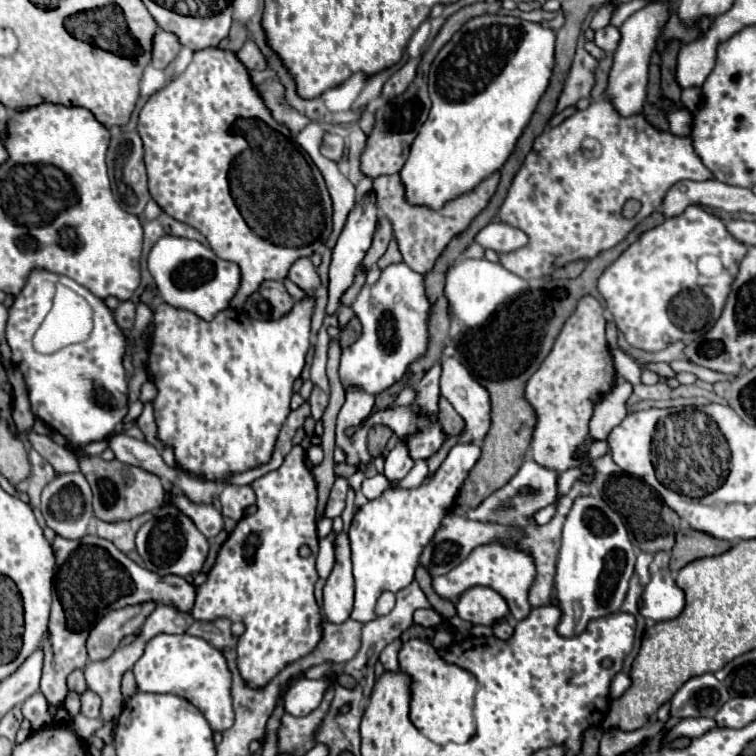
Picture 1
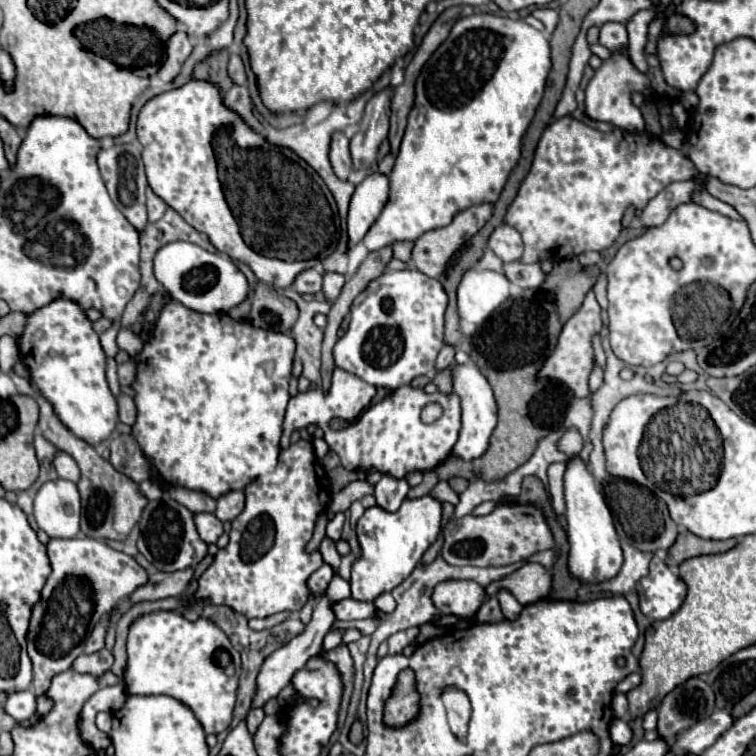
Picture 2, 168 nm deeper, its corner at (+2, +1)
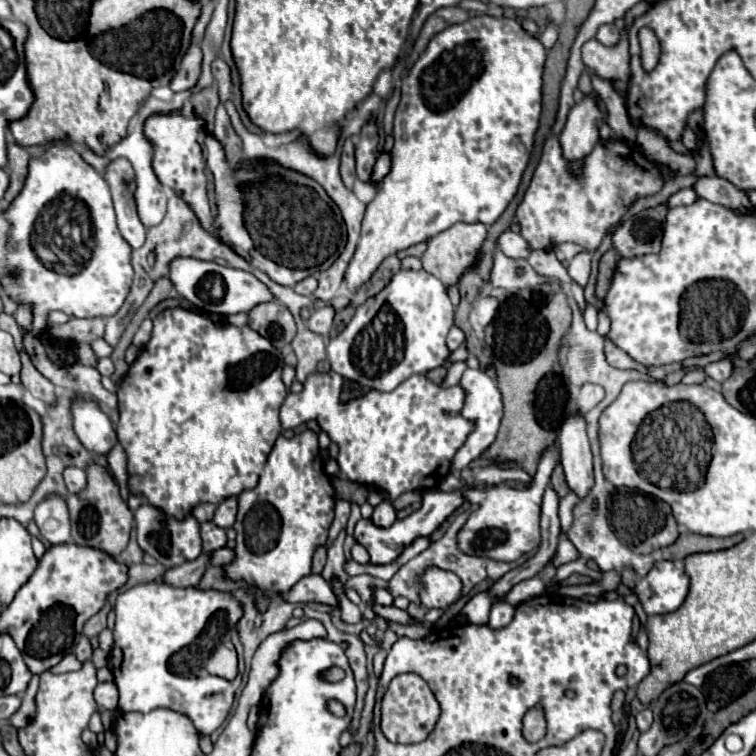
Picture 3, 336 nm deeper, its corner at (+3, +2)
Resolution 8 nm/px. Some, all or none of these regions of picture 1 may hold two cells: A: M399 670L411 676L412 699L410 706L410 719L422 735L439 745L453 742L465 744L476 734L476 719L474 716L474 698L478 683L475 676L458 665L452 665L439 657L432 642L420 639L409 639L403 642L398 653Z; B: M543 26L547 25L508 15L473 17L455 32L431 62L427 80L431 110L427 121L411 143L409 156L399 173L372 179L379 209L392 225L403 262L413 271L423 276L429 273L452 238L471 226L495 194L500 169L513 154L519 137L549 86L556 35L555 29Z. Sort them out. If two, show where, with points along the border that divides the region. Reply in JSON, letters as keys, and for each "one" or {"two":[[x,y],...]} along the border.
{"A":"one","B":{"two":[[499,172],[492,172],[469,192],[436,209],[410,204],[405,199],[398,173]]}}

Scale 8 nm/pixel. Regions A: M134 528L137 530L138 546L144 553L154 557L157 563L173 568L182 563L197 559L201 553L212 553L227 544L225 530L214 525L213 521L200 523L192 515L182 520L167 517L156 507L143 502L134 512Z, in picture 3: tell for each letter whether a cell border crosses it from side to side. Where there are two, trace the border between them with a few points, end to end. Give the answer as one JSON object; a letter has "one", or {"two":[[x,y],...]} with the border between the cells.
{"A":{"two":[[200,523],[199,532],[203,551]]}}

